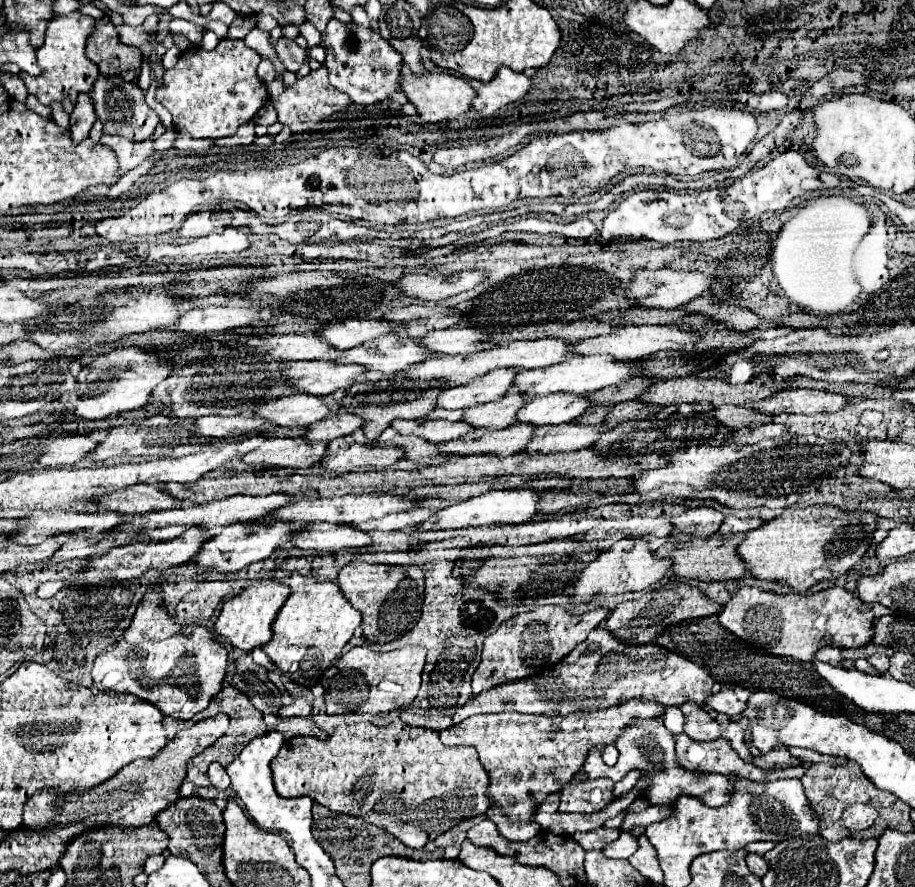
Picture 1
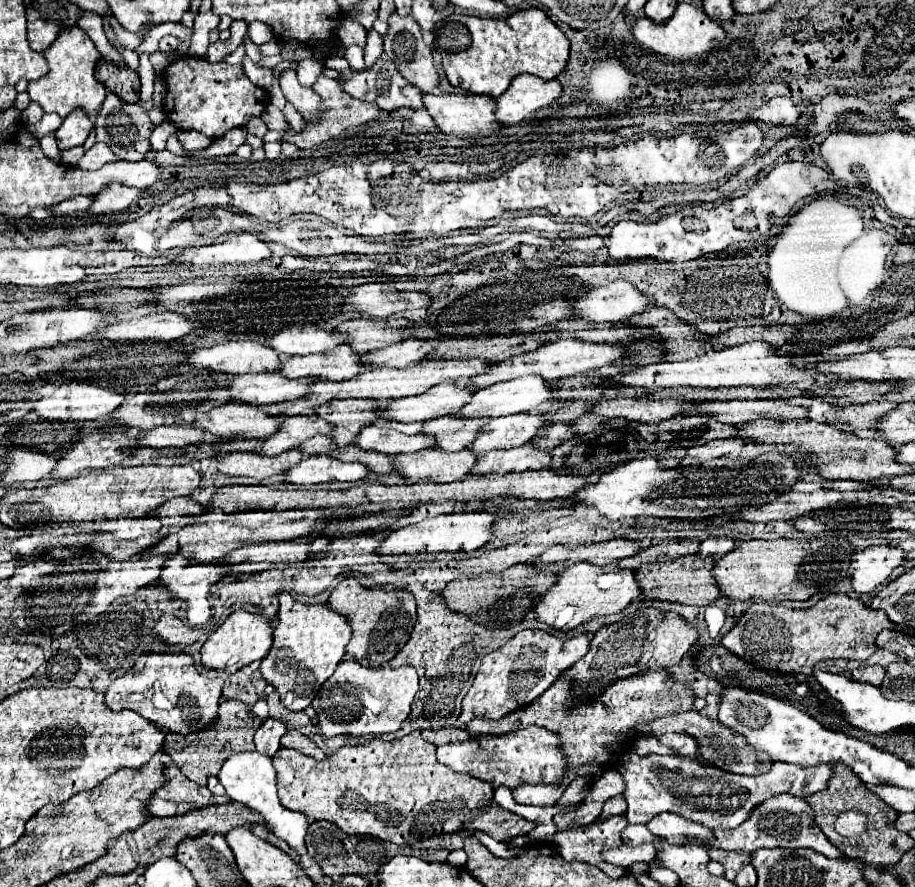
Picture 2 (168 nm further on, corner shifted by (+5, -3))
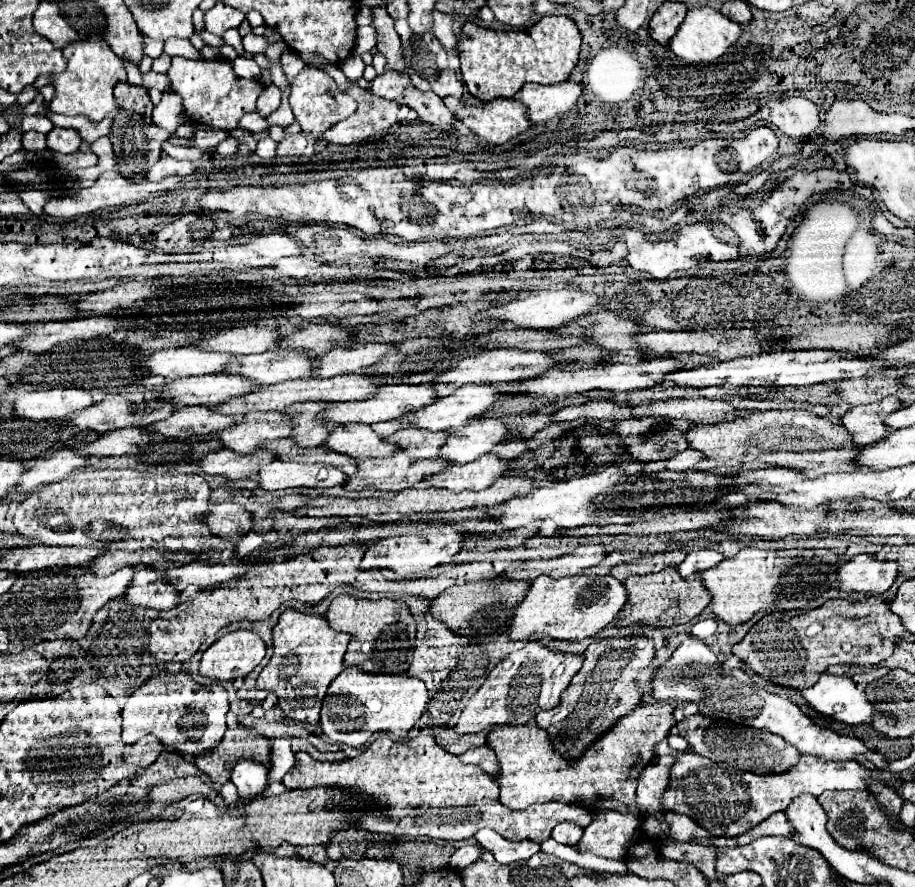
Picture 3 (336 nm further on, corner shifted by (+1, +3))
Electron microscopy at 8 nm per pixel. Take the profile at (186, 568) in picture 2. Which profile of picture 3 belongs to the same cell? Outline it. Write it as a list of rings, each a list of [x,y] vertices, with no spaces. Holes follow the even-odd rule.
[[[154,567],[138,569],[128,589],[124,591],[124,601],[134,607],[146,607],[156,611],[170,611],[178,607],[178,591],[162,579],[162,571]]]

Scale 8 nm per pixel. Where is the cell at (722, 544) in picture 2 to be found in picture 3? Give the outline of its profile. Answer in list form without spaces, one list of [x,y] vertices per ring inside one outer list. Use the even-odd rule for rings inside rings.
[[[700,549],[700,551],[688,553],[686,559],[684,559],[676,569],[678,569],[678,573],[680,573],[682,577],[690,577],[690,575],[694,575],[694,573],[698,573],[698,571],[704,571],[704,569],[714,567],[714,565],[720,563],[720,561],[722,561],[720,553],[716,553],[716,559],[714,559],[714,553]]]

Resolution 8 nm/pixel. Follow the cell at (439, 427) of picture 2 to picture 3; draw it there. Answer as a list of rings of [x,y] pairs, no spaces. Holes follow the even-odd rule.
[[[406,427],[406,429],[400,429],[400,431],[384,437],[384,441],[396,443],[400,449],[408,451],[408,455],[412,459],[436,459],[446,437],[448,437],[446,431],[432,433],[432,431]]]

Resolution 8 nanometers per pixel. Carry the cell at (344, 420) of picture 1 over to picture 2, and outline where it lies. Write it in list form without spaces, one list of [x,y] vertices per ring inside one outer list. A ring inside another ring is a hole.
[[[302,415],[288,417],[280,431],[264,441],[264,445],[258,449],[264,455],[280,455],[292,447],[298,447],[302,441],[308,441],[316,435],[330,435],[332,425],[328,425],[324,419],[314,421],[302,421]]]

